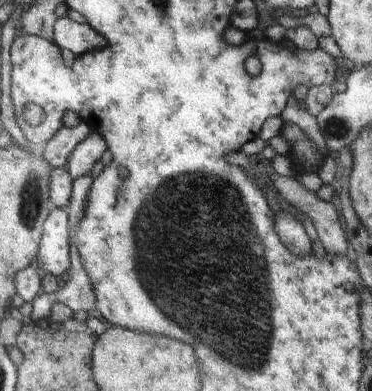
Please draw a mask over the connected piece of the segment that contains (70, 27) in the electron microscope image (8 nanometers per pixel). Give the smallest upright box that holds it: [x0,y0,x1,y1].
[54,17,108,58]

